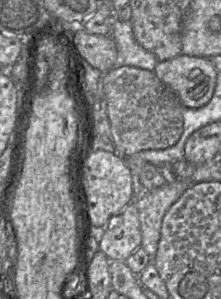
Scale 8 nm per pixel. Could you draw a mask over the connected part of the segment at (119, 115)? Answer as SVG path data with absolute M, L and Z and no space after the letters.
M133 66L113 68L104 75L104 93L115 152L129 157L142 150L161 150L175 145L183 132L182 105L178 96L153 71Z

